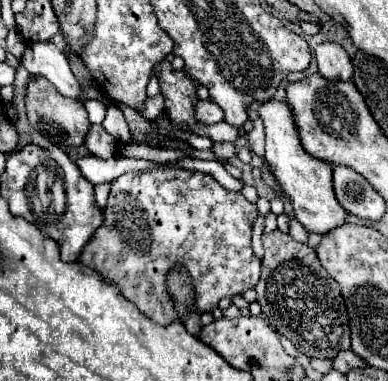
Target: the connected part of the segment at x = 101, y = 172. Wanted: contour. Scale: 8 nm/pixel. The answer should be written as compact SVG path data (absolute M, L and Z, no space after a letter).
M86 156L86 158L80 158L76 164L80 166L82 174L92 184L108 184L126 172L141 172L160 166L153 161L118 156L112 156L108 160L102 160L96 156Z

